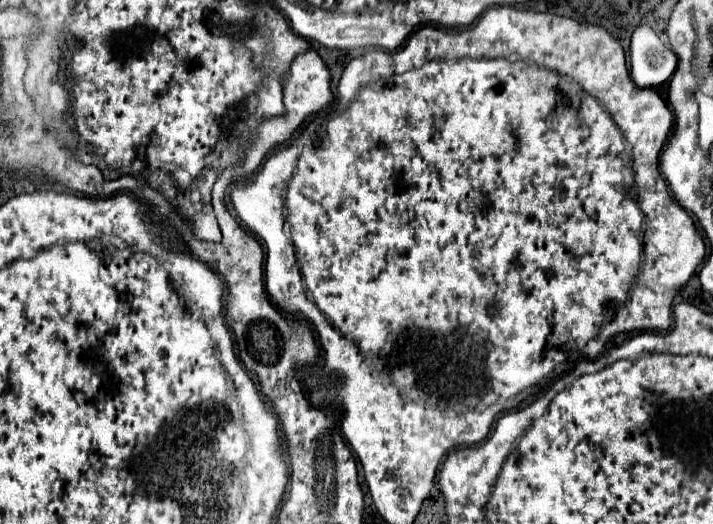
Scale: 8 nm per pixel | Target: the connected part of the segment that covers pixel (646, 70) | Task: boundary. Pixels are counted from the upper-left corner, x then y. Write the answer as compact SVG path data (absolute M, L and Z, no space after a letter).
M643 22L631 38L631 76L637 88L663 84L677 68L677 56L667 48L655 30Z

